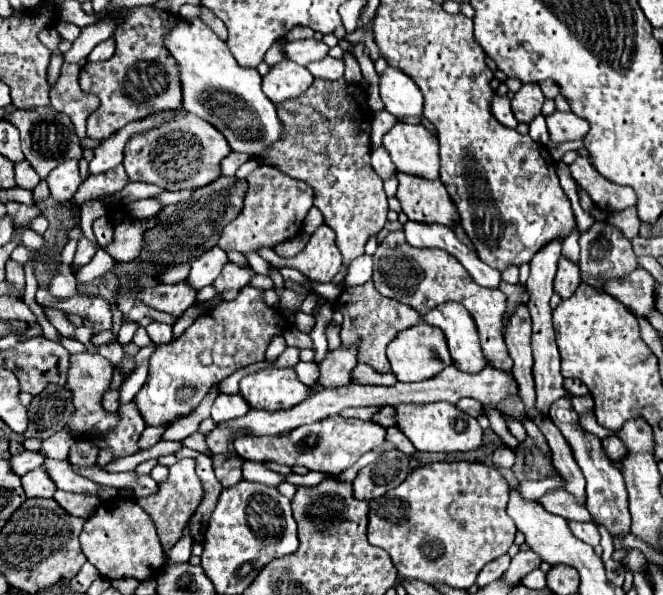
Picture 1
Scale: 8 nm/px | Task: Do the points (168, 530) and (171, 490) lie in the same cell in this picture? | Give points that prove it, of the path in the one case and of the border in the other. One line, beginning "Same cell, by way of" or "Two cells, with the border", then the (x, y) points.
Same cell, by way of (167, 516)

